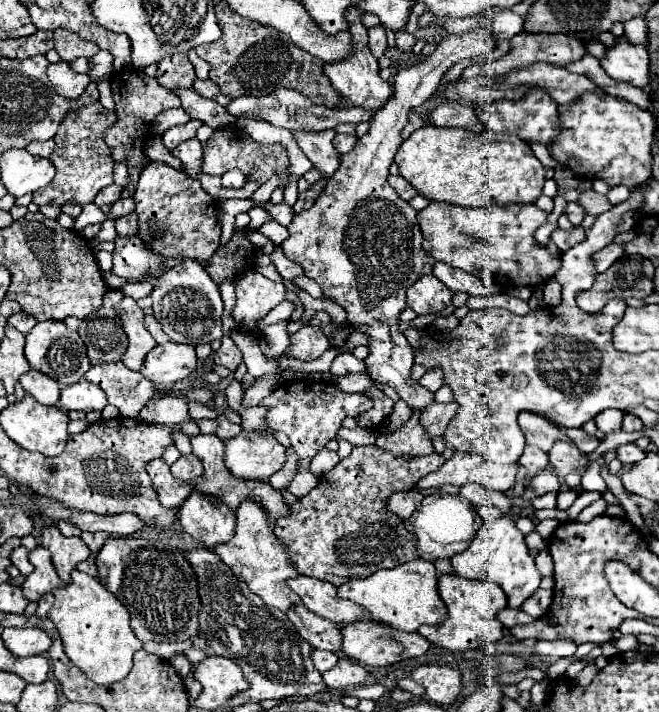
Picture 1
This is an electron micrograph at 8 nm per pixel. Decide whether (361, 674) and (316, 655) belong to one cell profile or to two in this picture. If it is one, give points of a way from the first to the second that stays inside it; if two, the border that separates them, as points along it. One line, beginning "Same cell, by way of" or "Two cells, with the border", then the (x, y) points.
Two cells, with the border (322, 674), (325, 673), (325, 671), (328, 671), (329, 669), (335, 667), (337, 661), (341, 658), (341, 655)

